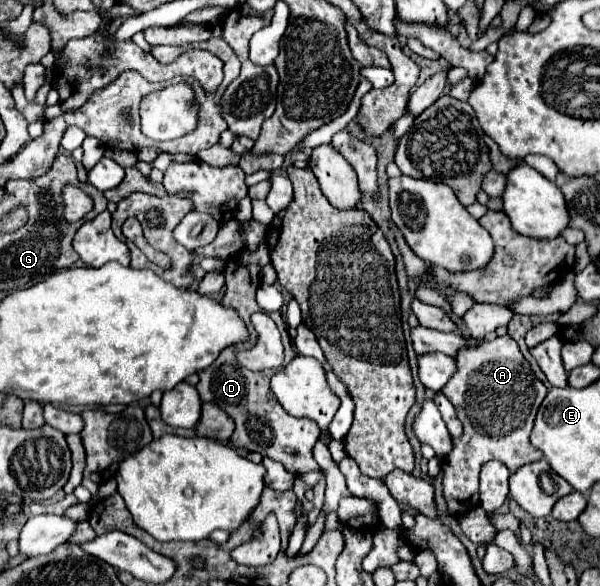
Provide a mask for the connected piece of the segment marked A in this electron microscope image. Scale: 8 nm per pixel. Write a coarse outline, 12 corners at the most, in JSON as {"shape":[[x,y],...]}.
{"shape":[[511,336],[465,346],[441,388],[463,434],[443,458],[447,514],[479,506],[481,464],[541,460],[547,388]]}

